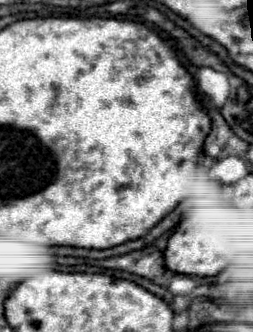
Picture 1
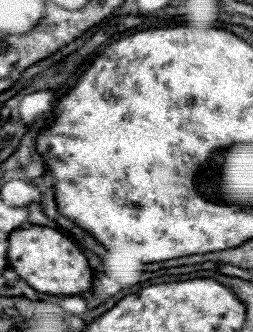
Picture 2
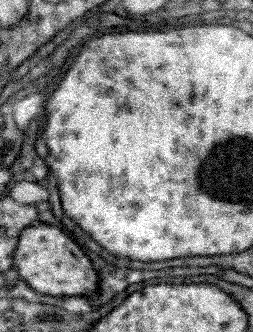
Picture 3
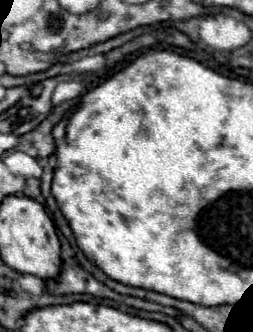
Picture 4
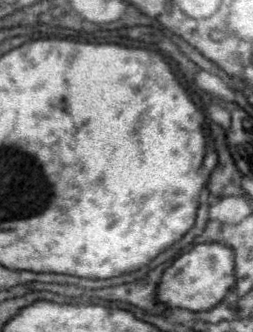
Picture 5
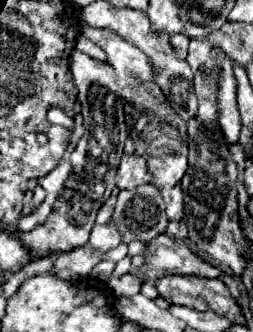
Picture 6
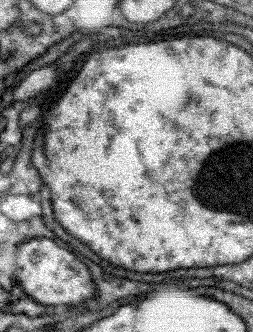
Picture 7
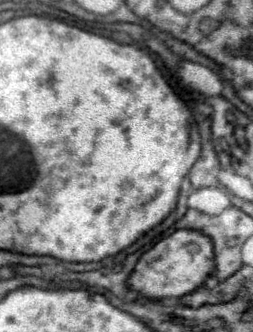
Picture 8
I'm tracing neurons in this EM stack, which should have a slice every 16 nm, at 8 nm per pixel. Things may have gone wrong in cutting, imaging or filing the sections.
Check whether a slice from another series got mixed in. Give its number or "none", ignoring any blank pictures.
6

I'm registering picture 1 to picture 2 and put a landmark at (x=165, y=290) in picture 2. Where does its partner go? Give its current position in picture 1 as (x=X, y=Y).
(x=85, y=282)

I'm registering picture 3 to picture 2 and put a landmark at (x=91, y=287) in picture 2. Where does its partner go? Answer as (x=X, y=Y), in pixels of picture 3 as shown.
(x=96, y=287)

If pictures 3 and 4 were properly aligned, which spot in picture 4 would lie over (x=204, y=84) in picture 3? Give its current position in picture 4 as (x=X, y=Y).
(x=235, y=140)

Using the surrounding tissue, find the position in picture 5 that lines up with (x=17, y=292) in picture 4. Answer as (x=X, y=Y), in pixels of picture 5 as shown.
(x=188, y=329)

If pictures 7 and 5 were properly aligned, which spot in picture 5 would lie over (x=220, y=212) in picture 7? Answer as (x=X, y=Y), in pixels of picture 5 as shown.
(x=22, y=219)

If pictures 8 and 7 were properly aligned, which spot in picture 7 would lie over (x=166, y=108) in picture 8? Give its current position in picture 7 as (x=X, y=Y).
(x=70, y=112)

